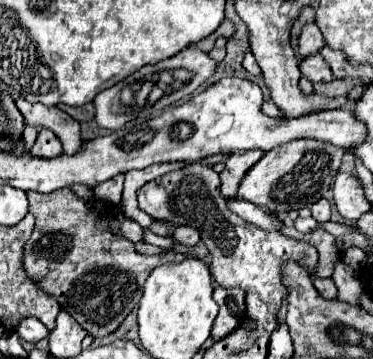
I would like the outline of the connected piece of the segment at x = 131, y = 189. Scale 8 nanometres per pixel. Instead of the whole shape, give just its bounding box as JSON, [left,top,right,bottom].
[124,162,192,228]

